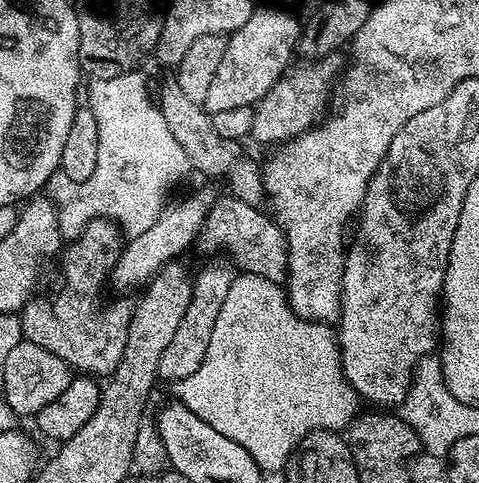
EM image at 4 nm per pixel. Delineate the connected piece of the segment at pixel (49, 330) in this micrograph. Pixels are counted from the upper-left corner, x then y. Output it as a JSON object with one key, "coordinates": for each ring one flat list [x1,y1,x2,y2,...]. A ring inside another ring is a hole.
{"coordinates":[[111,218,92,219,63,252,64,284,60,292,53,299,32,297,18,312,27,342,53,351,80,373,95,373,100,377,111,375,126,349,133,300,128,297,116,297,120,299,113,303,100,300,100,290,104,283,106,287,112,266,122,250,120,232,121,228]]}

